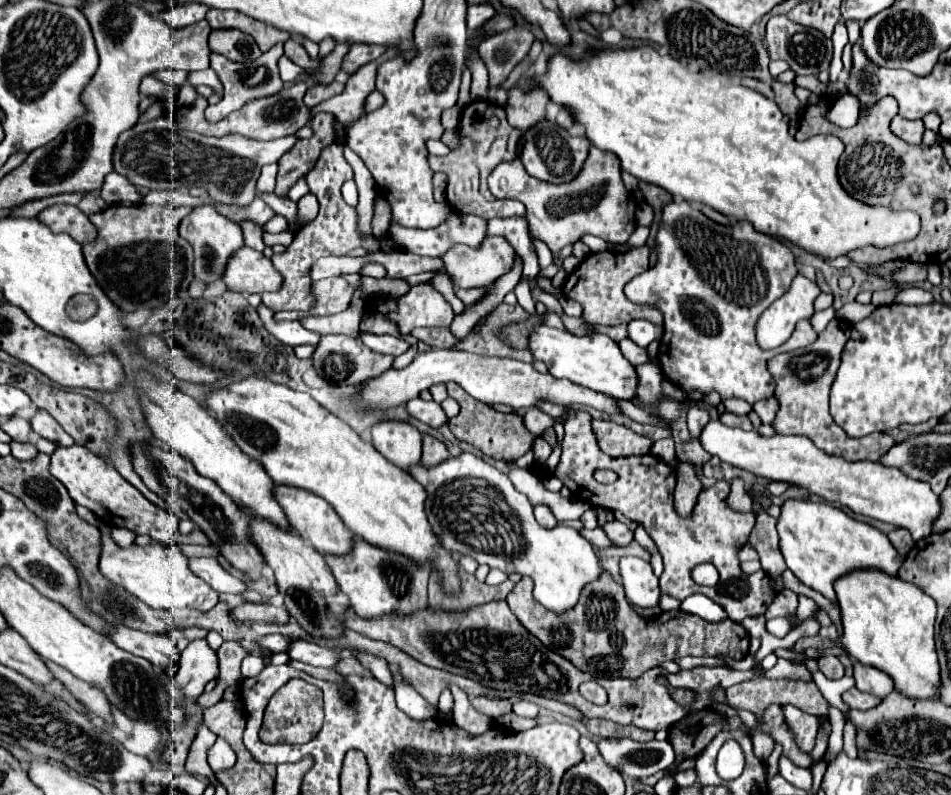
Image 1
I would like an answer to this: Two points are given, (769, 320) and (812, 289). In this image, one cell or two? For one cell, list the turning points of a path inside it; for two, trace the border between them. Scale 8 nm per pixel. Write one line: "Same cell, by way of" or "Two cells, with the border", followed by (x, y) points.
Same cell, by way of (793, 315)

